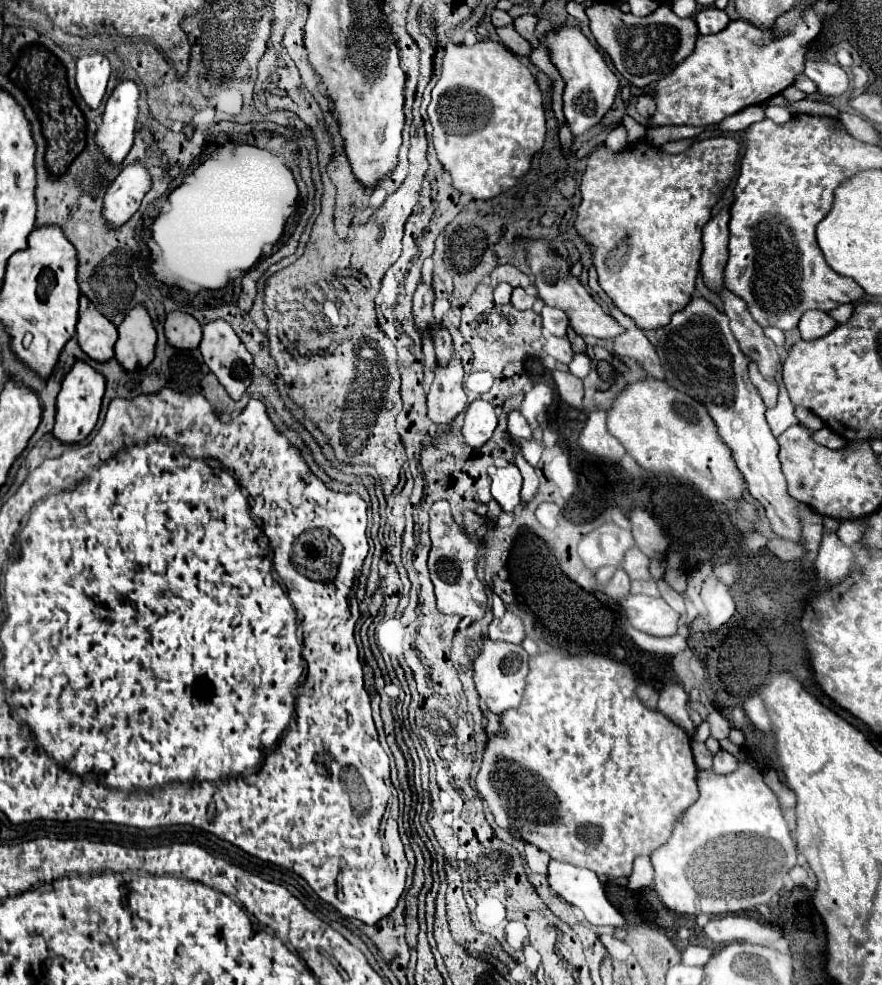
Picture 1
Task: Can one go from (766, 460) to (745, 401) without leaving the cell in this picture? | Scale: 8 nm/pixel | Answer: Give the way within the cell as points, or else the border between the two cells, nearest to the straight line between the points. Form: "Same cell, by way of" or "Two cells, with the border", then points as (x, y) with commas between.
Same cell, by way of (761, 444)

